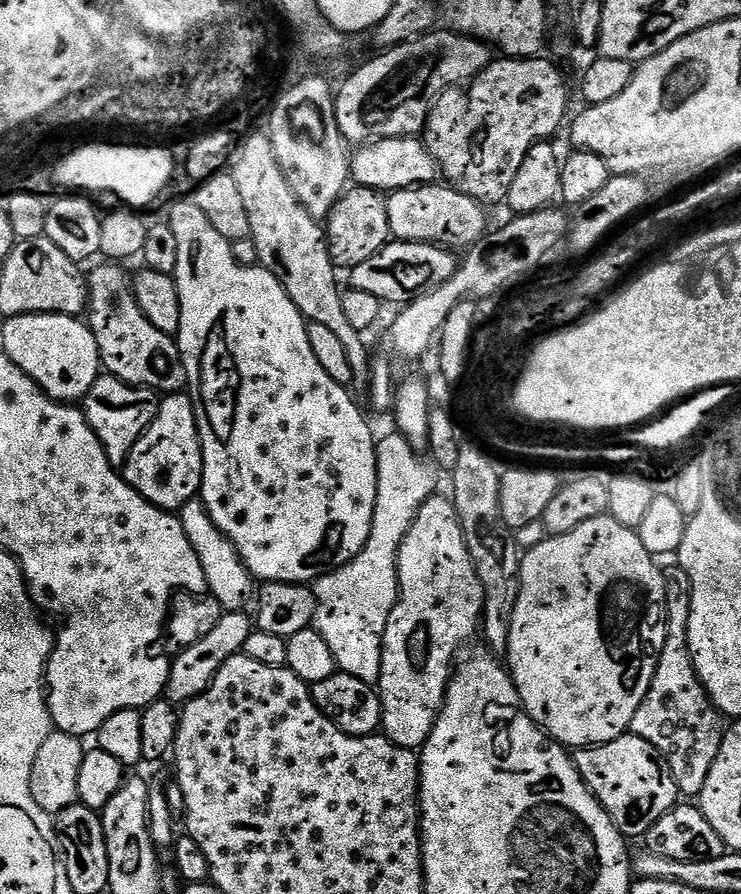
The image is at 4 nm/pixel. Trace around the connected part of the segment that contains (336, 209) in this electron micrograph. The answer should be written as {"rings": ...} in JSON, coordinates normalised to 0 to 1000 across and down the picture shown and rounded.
{"rings":[[[476,207],[460,216],[440,244],[444,286],[455,301],[472,302],[494,289],[505,289],[526,271],[524,244],[518,239],[520,220],[502,210]]]}

